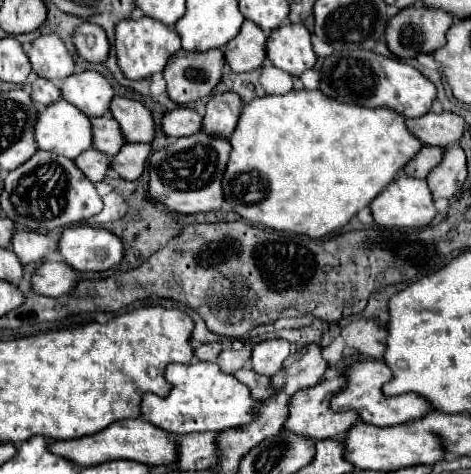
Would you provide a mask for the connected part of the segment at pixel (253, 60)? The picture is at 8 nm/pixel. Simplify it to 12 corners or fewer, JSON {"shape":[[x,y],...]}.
{"shape":[[246,20],[228,42],[226,62],[250,72],[266,58],[266,34]]}

